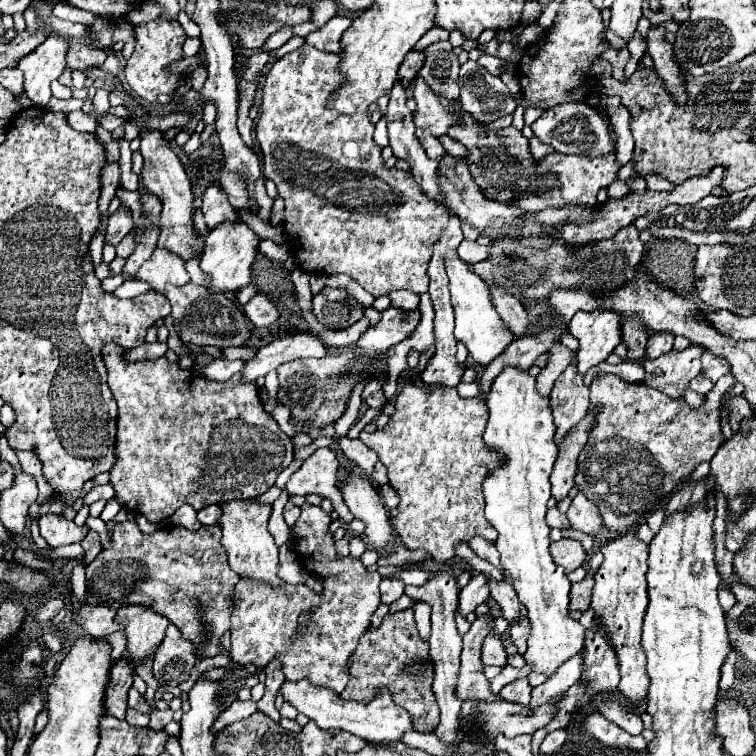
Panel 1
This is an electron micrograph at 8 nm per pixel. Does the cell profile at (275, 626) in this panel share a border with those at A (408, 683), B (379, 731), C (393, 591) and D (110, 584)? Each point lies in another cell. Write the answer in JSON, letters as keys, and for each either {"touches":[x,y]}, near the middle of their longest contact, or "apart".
{"A":{"touches":[348,660]},"B":{"touches":[315,685]},"C":{"touches":[379,590]},"D":{"touches":[233,604]}}

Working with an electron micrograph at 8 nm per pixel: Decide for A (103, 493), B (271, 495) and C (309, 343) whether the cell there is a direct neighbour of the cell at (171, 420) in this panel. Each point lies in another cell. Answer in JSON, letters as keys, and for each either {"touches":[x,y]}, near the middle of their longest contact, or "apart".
{"A":{"touches":[113,488]},"B":{"touches":[264,492]},"C":{"touches":[243,381]}}

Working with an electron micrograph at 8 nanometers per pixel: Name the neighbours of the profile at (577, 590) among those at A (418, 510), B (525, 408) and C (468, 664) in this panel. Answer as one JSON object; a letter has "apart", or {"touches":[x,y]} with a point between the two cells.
{"A":"apart","B":{"touches":[569,597]},"C":"apart"}

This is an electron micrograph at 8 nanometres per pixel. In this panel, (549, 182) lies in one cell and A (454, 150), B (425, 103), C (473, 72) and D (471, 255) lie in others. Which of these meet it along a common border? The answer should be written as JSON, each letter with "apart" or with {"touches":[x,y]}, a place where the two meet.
{"A":{"touches":[460,143]},"B":{"touches":[449,109]},"C":{"touches":[470,113]},"D":"apart"}

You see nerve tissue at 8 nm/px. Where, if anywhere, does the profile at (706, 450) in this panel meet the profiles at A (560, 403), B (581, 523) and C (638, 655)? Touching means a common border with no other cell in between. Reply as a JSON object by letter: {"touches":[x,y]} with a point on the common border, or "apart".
{"A":{"touches":[589,399]},"B":{"touches":[594,505]},"C":{"touches":[627,531]}}

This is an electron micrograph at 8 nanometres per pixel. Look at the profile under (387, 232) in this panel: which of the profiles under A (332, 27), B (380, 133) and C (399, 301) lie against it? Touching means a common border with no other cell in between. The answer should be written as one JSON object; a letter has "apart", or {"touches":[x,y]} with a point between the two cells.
{"A":{"touches":[320,49]},"B":{"touches":[373,138]},"C":{"touches":[404,289]}}

